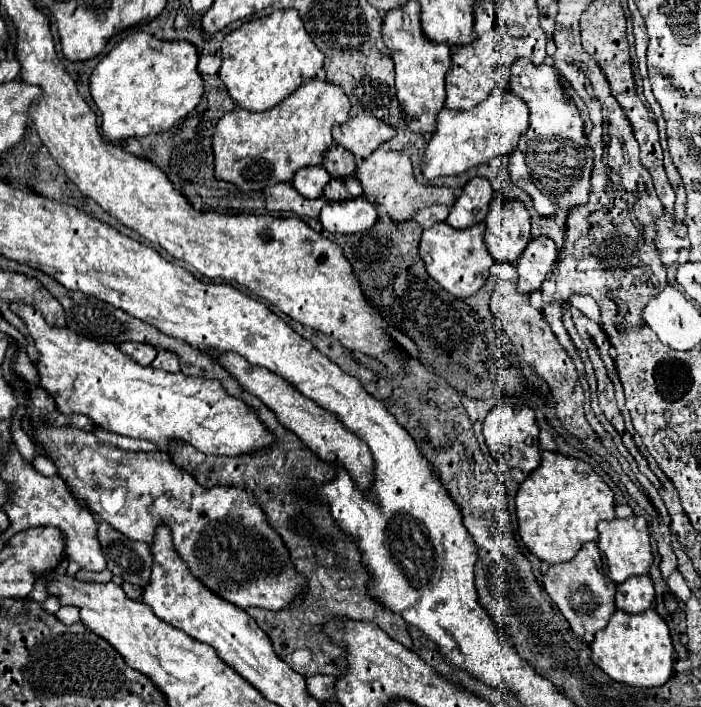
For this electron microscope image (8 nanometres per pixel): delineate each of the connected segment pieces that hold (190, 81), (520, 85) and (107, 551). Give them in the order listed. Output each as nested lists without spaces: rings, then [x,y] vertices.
[[[132,33],[96,65],[90,93],[102,113],[102,133],[108,141],[144,137],[170,129],[202,99],[202,77],[196,71],[198,53],[188,41],[160,41],[148,33]]]
[[[520,59],[512,65],[510,91],[514,95],[518,95],[528,105],[528,111],[530,111],[530,129],[524,133],[524,137],[520,137],[520,145],[516,147],[516,153],[510,155],[510,165],[508,165],[510,179],[514,185],[524,189],[532,197],[532,203],[534,203],[534,209],[538,215],[542,215],[542,217],[554,215],[554,217],[564,219],[572,207],[588,203],[588,193],[592,189],[590,177],[592,177],[594,153],[592,153],[592,147],[586,143],[580,111],[564,95],[564,87],[560,83],[558,73],[548,65],[536,67],[528,59]]]
[[[104,521],[100,523],[98,539],[112,575],[140,587],[148,585],[152,571],[152,551],[148,545],[130,541]]]

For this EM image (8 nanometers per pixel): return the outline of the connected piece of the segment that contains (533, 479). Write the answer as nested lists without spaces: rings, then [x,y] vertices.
[[[544,451],[540,467],[518,489],[516,517],[528,551],[548,565],[558,565],[570,561],[584,543],[598,539],[598,521],[614,519],[614,493],[588,463]]]

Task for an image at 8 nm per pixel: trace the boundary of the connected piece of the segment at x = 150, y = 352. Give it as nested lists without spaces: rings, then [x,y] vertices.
[[[126,341],[120,345],[120,351],[130,355],[136,363],[140,365],[150,365],[158,353],[156,347],[152,345],[146,345],[146,343],[136,343],[136,341]]]

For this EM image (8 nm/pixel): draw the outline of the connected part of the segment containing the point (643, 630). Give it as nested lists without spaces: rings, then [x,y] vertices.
[[[616,611],[612,621],[596,633],[592,647],[592,661],[614,681],[634,685],[634,687],[662,687],[674,675],[674,645],[664,619],[654,611],[644,613],[624,613]]]

